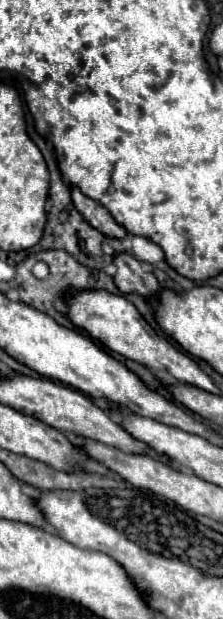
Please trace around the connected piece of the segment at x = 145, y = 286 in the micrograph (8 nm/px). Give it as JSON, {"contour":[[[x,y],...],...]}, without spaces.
{"contour":[[[121,252],[121,254],[115,254],[113,258],[113,264],[117,266],[117,272],[113,276],[117,288],[123,292],[123,294],[131,294],[131,292],[139,292],[143,294],[145,298],[153,296],[159,292],[159,282],[153,274],[145,272],[141,262],[127,254],[127,252]]]}

